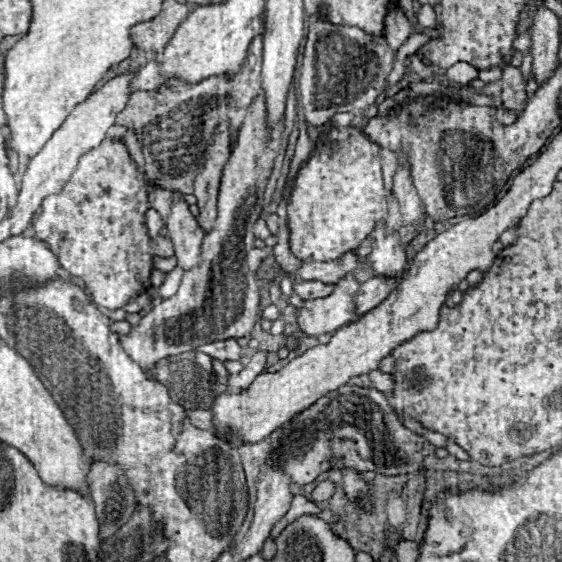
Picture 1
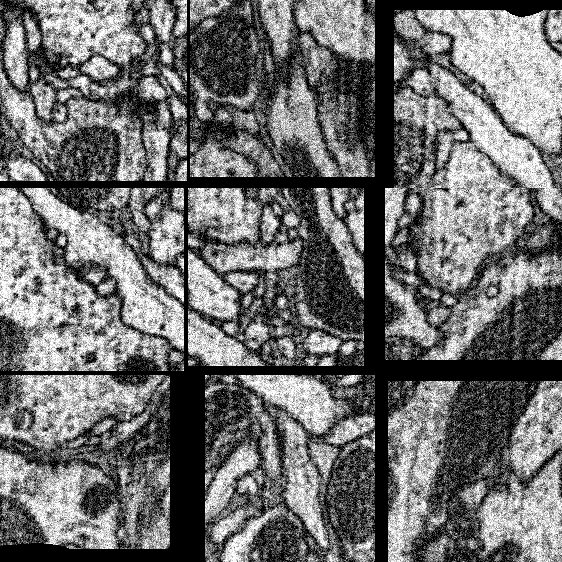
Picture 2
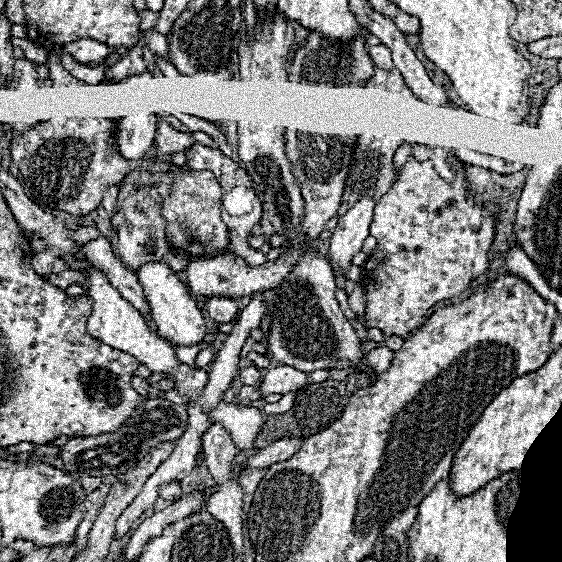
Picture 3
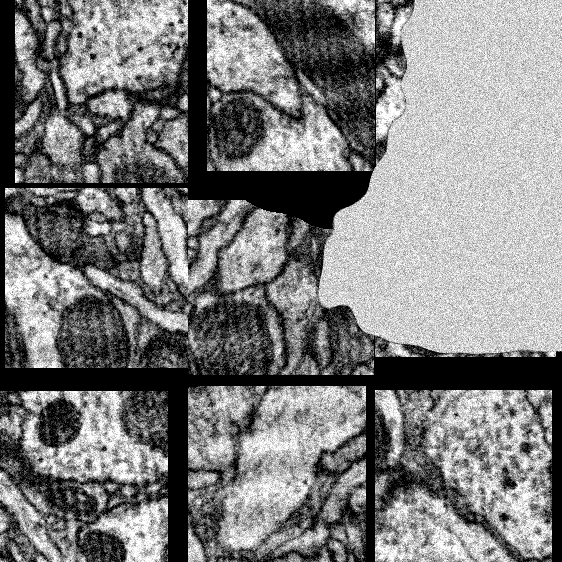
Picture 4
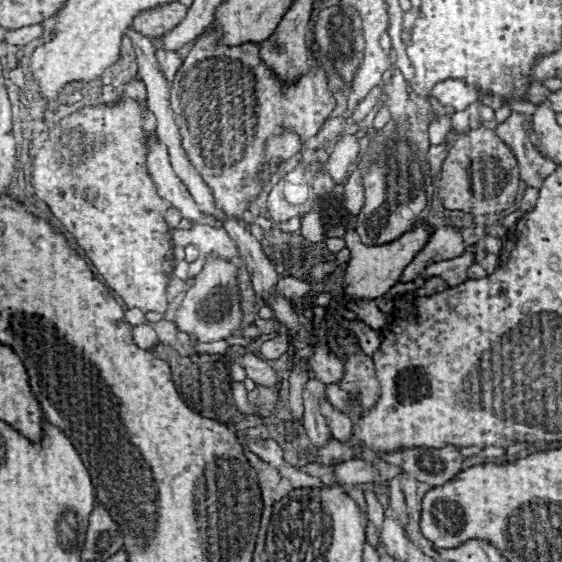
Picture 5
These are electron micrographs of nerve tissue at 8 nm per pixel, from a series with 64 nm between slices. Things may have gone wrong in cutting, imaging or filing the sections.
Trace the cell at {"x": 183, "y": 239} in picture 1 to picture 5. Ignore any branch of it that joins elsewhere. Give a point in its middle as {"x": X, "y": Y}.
{"x": 169, "y": 187}

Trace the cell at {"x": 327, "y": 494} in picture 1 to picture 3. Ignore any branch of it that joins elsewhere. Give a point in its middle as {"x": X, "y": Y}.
{"x": 169, "y": 492}

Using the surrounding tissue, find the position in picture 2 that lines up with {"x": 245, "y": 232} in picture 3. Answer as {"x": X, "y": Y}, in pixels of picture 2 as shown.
{"x": 264, "y": 212}

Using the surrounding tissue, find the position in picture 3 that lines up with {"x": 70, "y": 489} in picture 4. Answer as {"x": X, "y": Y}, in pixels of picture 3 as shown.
{"x": 91, "y": 448}

